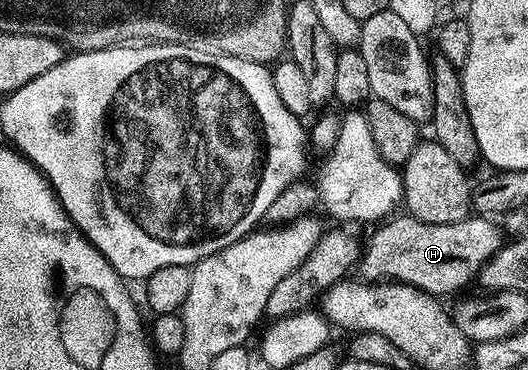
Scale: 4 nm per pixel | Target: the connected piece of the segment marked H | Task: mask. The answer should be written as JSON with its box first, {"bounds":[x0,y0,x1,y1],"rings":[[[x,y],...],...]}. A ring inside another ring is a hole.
{"bounds":[359,216,503,296],"rings":[[[412,216],[397,217],[374,229],[378,230],[359,259],[362,279],[404,282],[434,296],[453,294],[472,278],[474,281],[503,245],[501,230],[489,216],[470,216],[455,224],[427,224]]]}

